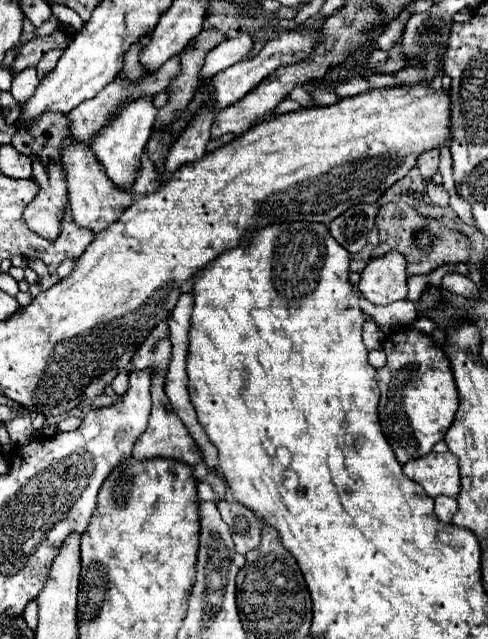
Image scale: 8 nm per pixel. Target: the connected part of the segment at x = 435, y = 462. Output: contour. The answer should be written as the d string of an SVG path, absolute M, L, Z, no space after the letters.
M429 452L427 456L421 456L417 460L409 460L403 466L403 472L421 484L427 492L427 496L457 496L461 478L459 478L459 460L451 452L435 454Z

